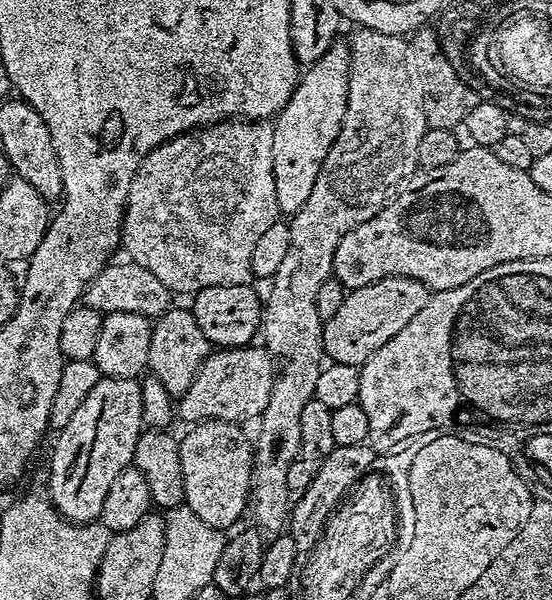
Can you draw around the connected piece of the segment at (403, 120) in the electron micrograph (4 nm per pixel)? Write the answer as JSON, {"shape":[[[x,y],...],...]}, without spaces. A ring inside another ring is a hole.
{"shape":[[[355,28],[352,31],[351,42],[349,41],[351,52],[349,88],[345,116],[341,120],[341,132],[337,132],[337,140],[333,140],[333,148],[329,148],[329,156],[325,156],[325,164],[321,164],[321,172],[317,172],[317,181],[313,183],[313,192],[309,192],[309,200],[301,204],[296,214],[290,215],[289,252],[285,252],[281,265],[269,280],[271,291],[265,294],[263,319],[259,322],[262,345],[272,359],[279,361],[275,383],[269,392],[269,404],[257,422],[259,439],[256,437],[253,442],[251,467],[253,510],[255,506],[253,526],[267,540],[284,533],[289,522],[289,511],[293,506],[293,491],[287,487],[287,467],[293,461],[293,454],[290,449],[287,451],[283,446],[298,447],[301,434],[301,411],[305,408],[305,404],[309,404],[309,400],[314,398],[317,376],[321,376],[325,365],[324,319],[317,316],[317,288],[321,288],[321,284],[325,284],[332,277],[331,265],[333,256],[337,252],[337,244],[341,244],[343,237],[354,226],[369,220],[382,210],[396,187],[415,173],[419,166],[417,144],[423,133],[428,130],[421,108],[421,92],[418,91],[414,68],[411,67],[408,39],[397,34],[382,34],[376,30]]]}

